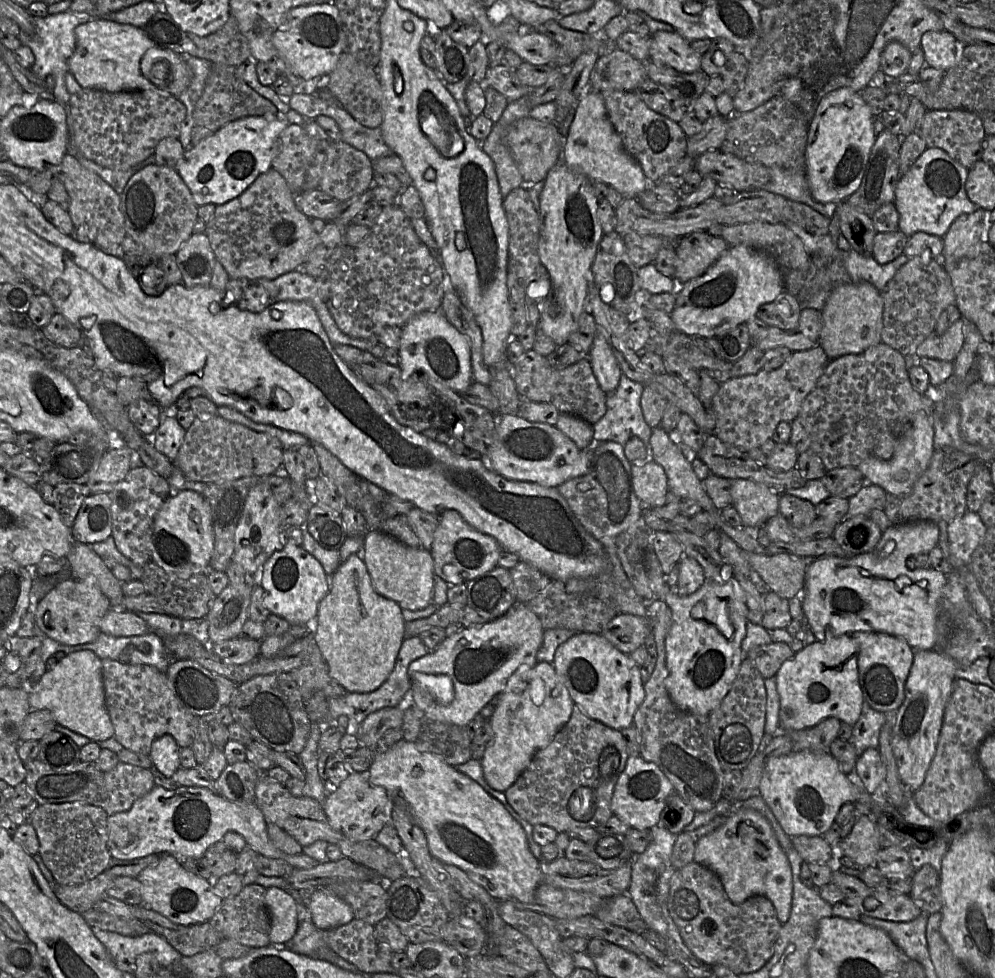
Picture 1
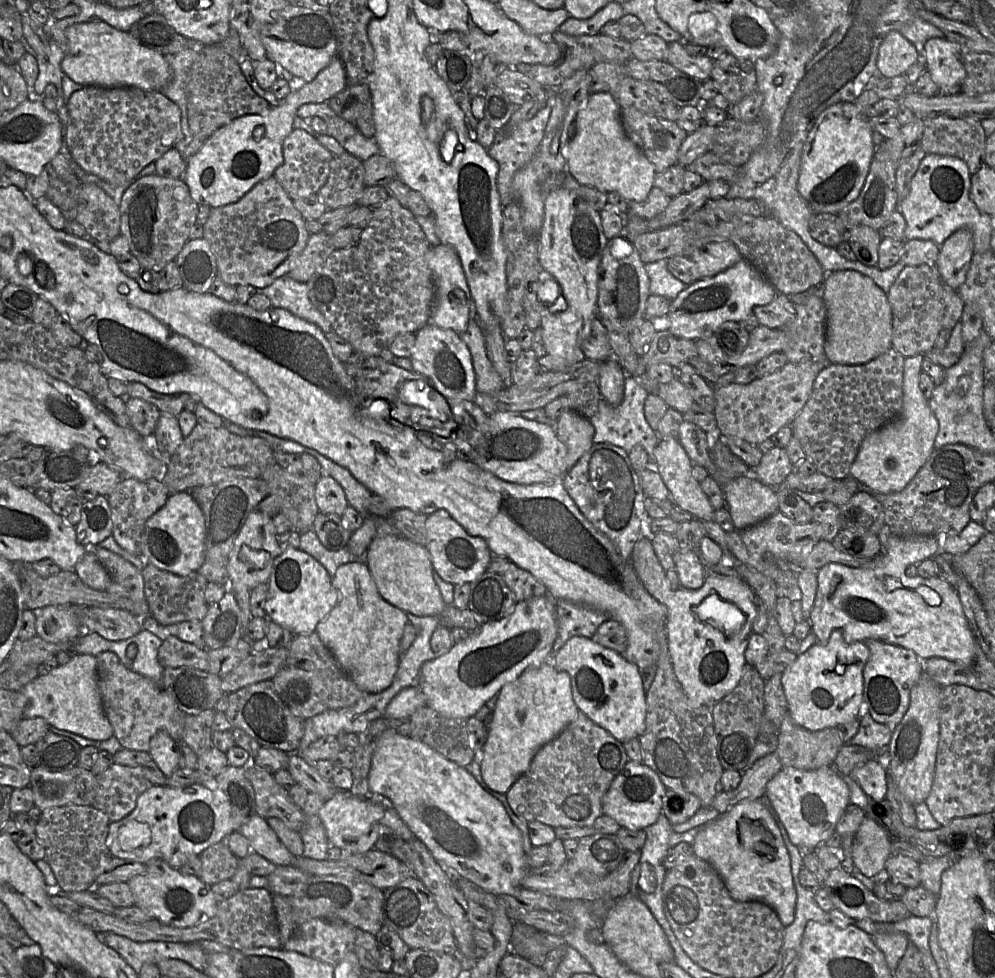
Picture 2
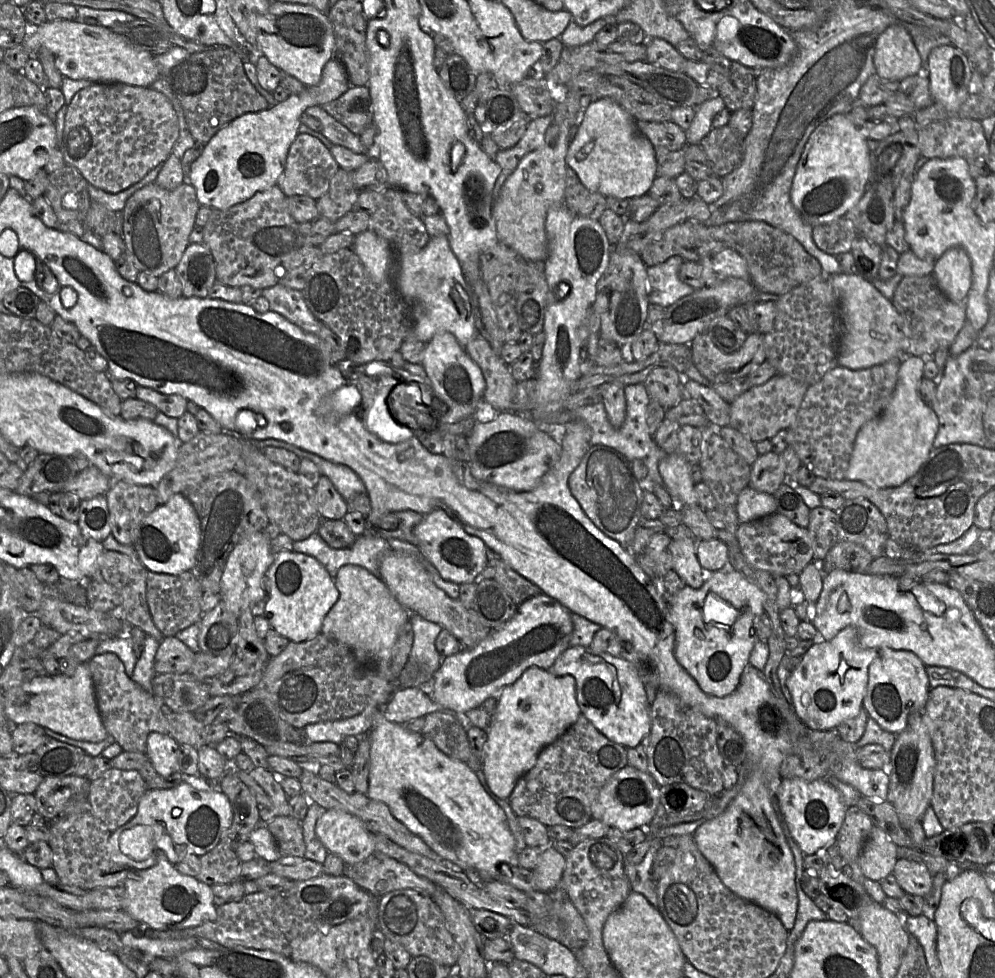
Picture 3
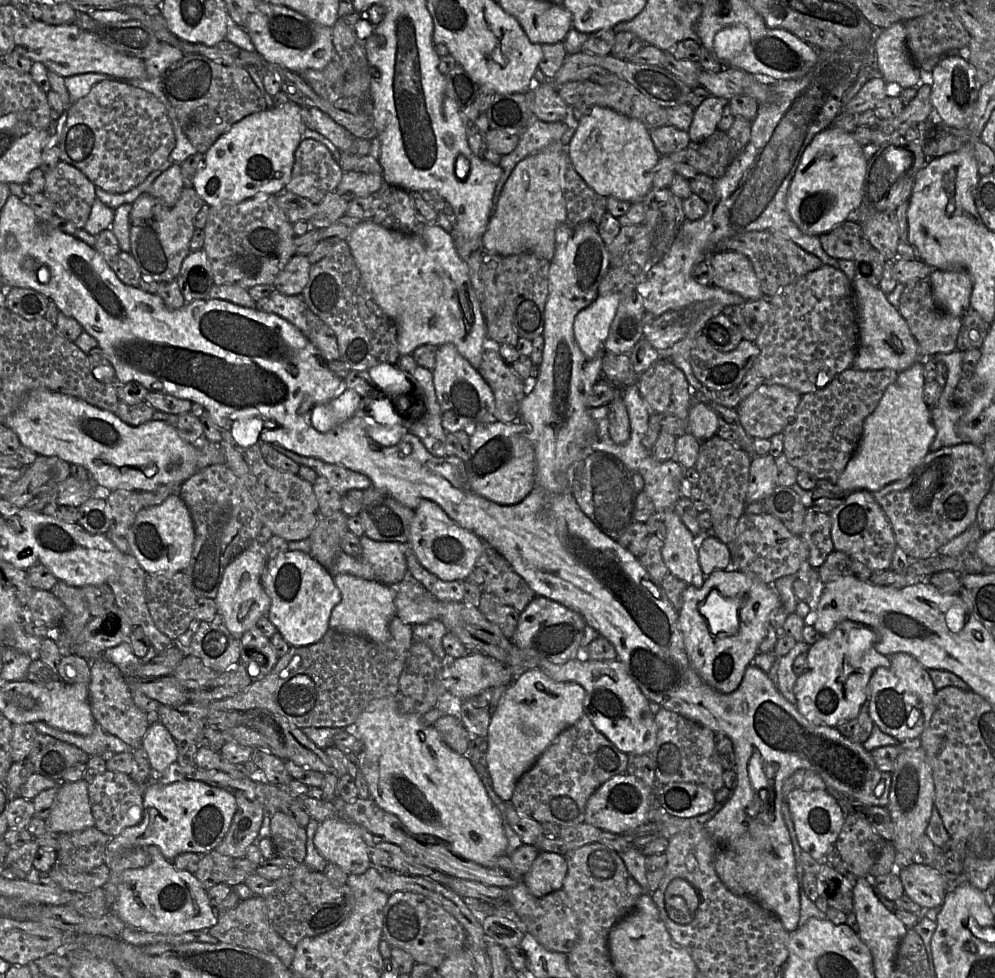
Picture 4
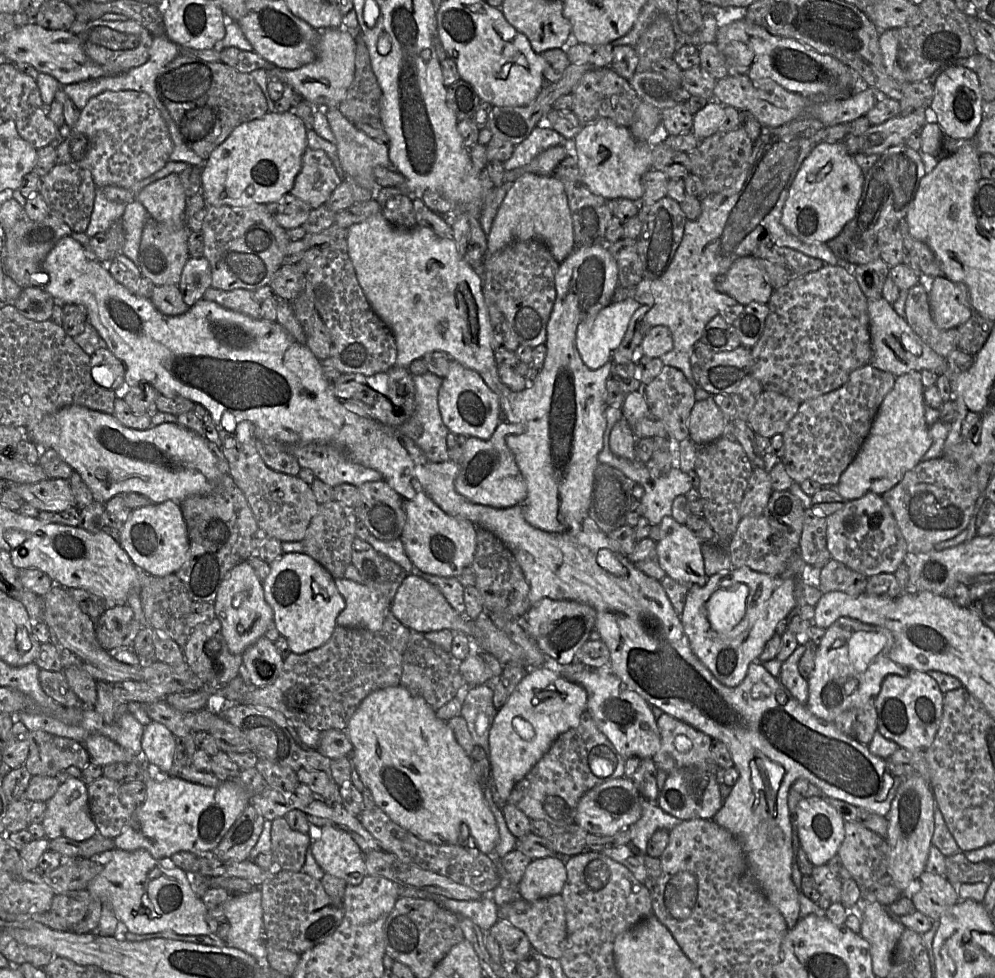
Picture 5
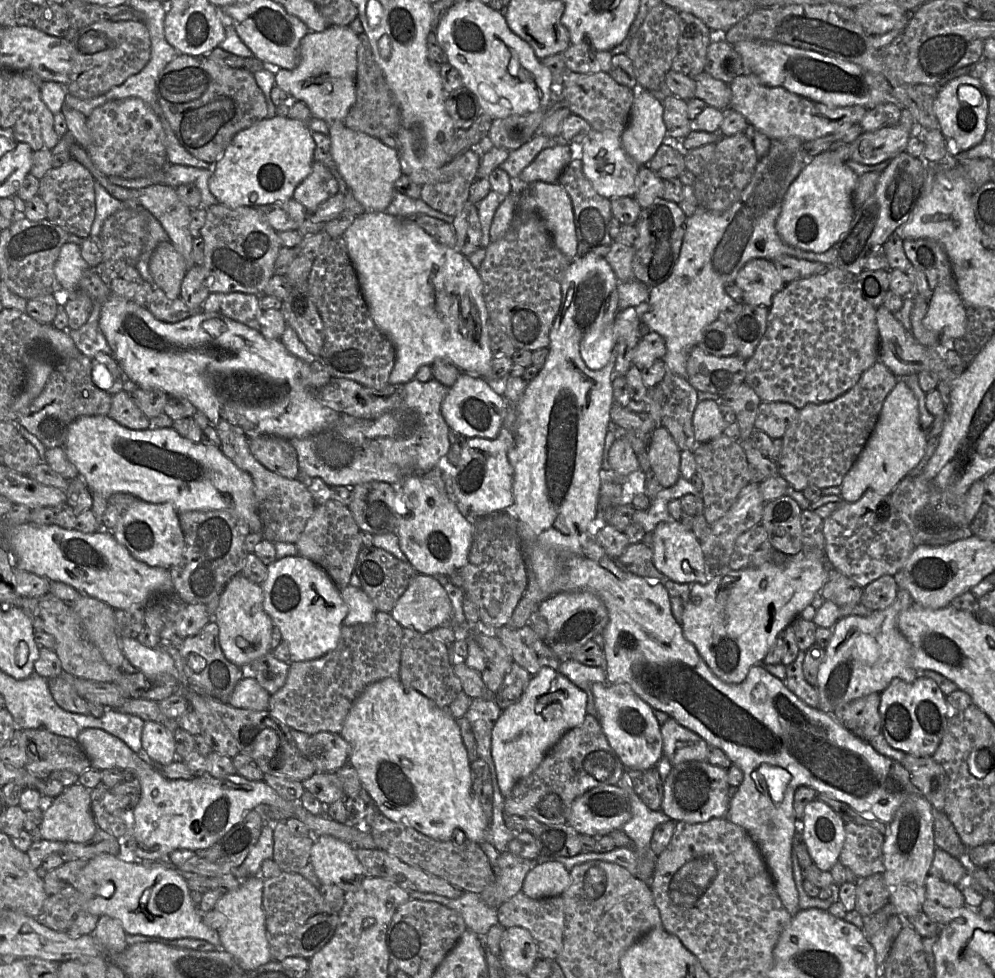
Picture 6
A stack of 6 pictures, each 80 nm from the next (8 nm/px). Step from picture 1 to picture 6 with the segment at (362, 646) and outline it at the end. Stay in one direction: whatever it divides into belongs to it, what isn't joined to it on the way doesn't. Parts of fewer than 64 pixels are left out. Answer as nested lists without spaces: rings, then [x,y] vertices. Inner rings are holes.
[[[348,585],[340,588],[339,592],[348,607],[348,613],[343,620],[343,626],[369,624],[375,620],[377,609],[361,588]]]

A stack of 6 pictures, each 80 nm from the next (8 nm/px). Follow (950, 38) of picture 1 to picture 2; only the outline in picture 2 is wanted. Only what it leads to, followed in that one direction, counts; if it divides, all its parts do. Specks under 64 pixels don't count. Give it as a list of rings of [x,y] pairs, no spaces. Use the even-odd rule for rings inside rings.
[[[931,38],[925,43],[926,71],[942,95],[960,92],[966,77],[961,47],[958,43],[943,38]]]

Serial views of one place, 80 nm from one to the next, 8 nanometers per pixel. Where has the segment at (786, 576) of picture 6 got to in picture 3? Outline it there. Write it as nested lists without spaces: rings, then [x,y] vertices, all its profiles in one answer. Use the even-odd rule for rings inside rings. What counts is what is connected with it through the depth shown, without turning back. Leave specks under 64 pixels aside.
[[[702,568],[703,585],[696,589],[684,586],[675,595],[669,608],[675,629],[675,658],[694,678],[706,694],[725,697],[733,693],[740,683],[744,668],[749,664],[750,653],[758,640],[757,628],[764,612],[765,593],[744,575],[736,571],[708,571]]]

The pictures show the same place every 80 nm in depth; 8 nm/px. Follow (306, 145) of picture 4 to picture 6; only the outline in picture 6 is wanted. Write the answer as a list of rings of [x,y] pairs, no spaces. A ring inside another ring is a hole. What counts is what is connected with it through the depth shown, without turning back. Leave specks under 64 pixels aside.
[[[314,160],[311,173],[297,186],[293,199],[309,211],[338,192],[338,182],[330,170],[321,162]]]

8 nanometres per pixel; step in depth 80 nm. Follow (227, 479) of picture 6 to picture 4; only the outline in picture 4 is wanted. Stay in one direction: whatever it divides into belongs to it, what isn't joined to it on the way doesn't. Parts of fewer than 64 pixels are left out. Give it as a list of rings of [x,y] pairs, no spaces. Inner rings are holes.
[[[47,389],[30,392],[5,424],[18,435],[21,445],[38,455],[57,456],[84,466],[96,486],[110,490],[153,490],[165,484],[183,483],[198,472],[196,446],[184,441],[176,427],[153,420],[131,426],[116,413]]]

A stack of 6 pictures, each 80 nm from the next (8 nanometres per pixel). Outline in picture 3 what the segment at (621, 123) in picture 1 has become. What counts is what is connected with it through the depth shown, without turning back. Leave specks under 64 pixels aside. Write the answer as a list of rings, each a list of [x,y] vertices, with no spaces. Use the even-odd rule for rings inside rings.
[[[636,120],[639,132],[651,142],[657,164],[662,164],[667,156],[686,146],[686,132],[673,121],[648,122]]]

